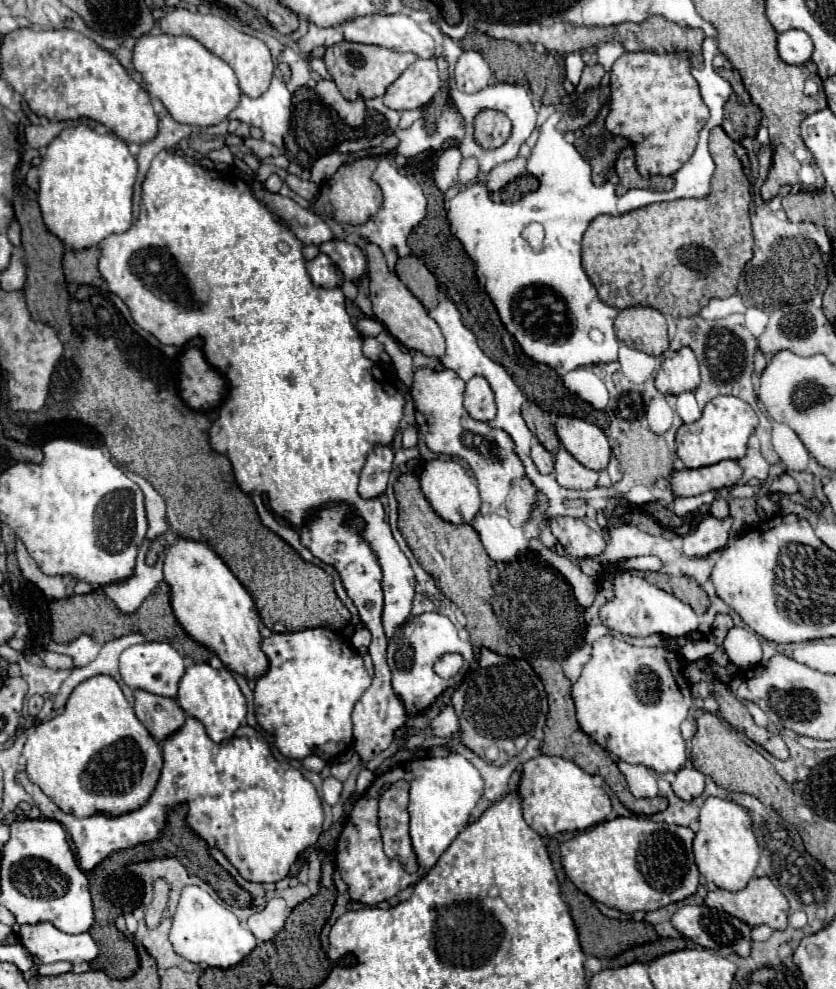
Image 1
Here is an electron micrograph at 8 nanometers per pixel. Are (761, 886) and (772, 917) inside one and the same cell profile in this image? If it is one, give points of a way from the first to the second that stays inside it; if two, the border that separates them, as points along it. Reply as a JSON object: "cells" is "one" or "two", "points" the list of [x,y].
{"cells":"one","points":[[765,905]]}

